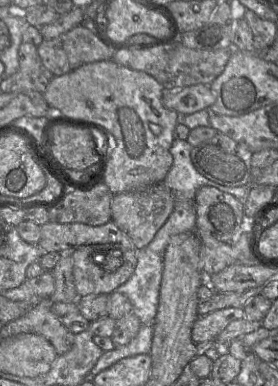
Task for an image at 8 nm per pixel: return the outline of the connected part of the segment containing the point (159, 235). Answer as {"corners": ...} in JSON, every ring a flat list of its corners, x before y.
{"corners":[[174,139,170,147,170,153,173,156,173,163,166,174,163,183,167,186,175,197,174,210,167,219,166,223,158,230,153,240,148,244,147,248,157,254,163,255,170,239,177,234,195,232,196,211,195,211,195,197,197,190,202,186,213,186,223,192,232,194,240,200,244,200,251,188,249,186,228,187,211,181,200,174,194,167,190,154,192,146,187,140]]}

